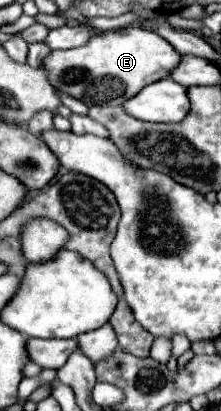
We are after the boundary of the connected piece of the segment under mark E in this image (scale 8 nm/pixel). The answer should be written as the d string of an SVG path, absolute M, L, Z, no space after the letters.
M130 26L118 32L104 32L92 36L86 46L72 50L52 50L42 68L48 72L50 84L86 106L110 106L124 104L128 98L138 94L144 86L166 78L172 68L178 66L180 54L156 32L140 26Z

